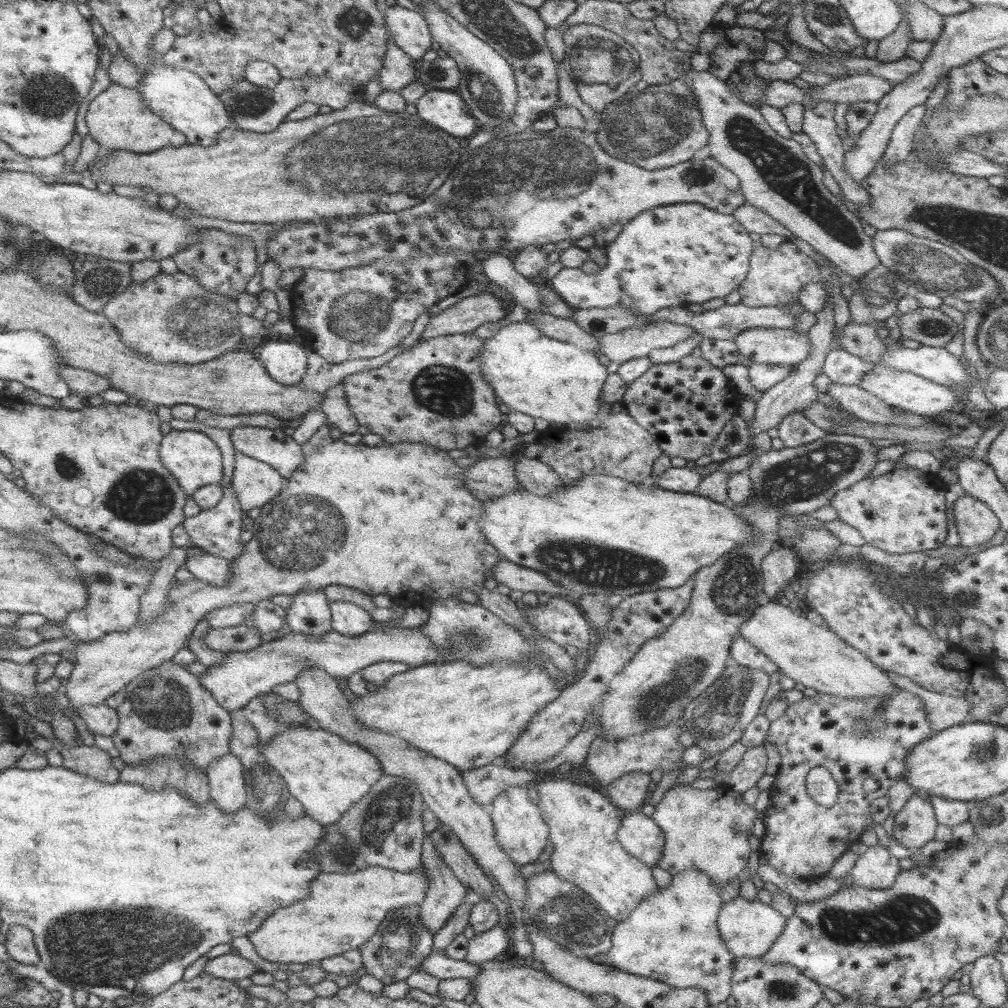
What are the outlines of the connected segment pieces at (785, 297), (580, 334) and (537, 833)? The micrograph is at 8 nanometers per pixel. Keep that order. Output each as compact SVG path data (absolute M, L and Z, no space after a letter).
M784 242L778 248L757 245L751 255L750 270L737 288L741 303L747 306L782 309L784 306L793 304L795 300L799 300L799 292L805 284L820 283L823 279L816 262L799 251L792 242Z
M527 312L526 322L534 325L542 334L571 343L583 350L595 353L600 349L598 339L578 326L572 319L560 318L548 312Z
M509 786L488 807L500 848L512 862L520 865L536 863L542 850L549 844L549 826L544 822L539 808L532 803L526 792L527 788L524 786Z

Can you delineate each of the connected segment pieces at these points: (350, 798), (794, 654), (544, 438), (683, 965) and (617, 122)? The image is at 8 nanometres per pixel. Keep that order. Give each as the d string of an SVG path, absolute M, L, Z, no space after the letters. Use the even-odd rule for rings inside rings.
M320 728L282 729L268 745L259 746L259 752L285 781L291 797L300 801L307 816L323 826L335 823L384 775L372 753Z
M776 599L760 606L739 626L738 635L763 652L779 671L803 684L808 692L838 695L847 699L876 697L882 704L897 688L884 669L842 640L832 629L813 624L804 613L782 606Z
M617 401L612 406L612 413L607 415L602 427L585 431L549 426L539 433L522 455L550 466L565 486L576 485L580 479L598 474L636 484L650 482L654 461L663 452L653 436L630 416L622 402Z
M689 868L674 874L670 885L660 888L651 897L643 898L628 918L617 921L611 937L612 947L606 954L596 955L594 960L626 973L658 980L670 987L702 989L706 991L708 1003L714 1007L726 1002L731 995L735 957L726 950L720 938L717 918L723 902L719 890L720 886L715 886L703 870Z
M678 77L667 83L648 85L643 90L632 87L622 97L614 99L603 108L600 112L602 122L595 134L602 150L614 155L615 158L624 159L646 170L672 167L692 160L694 154L709 144L710 134L702 123L700 111L690 85L684 77Z

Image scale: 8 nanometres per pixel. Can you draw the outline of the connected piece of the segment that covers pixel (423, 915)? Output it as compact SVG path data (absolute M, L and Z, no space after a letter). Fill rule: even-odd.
M428 834L423 841L421 866L429 876L429 885L419 906L419 917L421 923L434 934L463 903L468 890L448 868Z

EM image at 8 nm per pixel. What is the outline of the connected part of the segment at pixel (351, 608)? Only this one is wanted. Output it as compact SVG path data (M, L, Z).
M330 602L331 627L343 635L358 636L373 628L370 613L350 602Z

